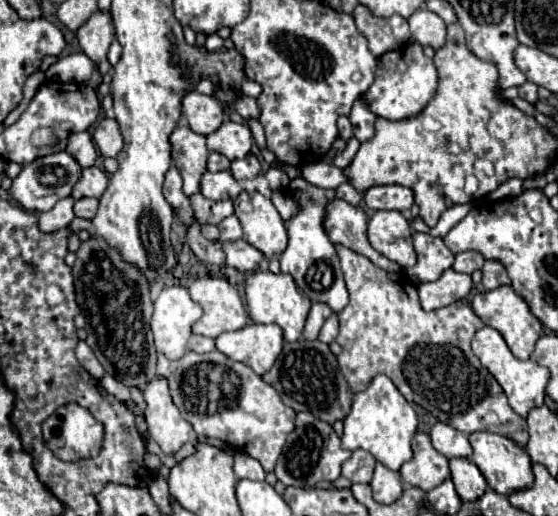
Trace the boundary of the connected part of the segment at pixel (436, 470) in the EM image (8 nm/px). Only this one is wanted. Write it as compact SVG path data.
M416 433L412 439L414 457L402 465L400 475L406 485L418 487L422 491L430 491L438 487L442 481L450 479L448 459L438 453L426 433Z

